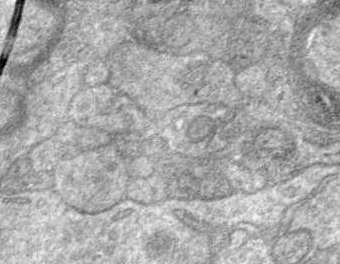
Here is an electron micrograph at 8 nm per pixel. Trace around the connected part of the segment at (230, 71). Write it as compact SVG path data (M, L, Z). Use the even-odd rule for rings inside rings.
M128 39L116 47L105 60L110 69L107 83L130 97L151 123L181 105L213 103L237 109L246 99L235 84L236 69L227 60L211 58L203 51L175 55Z

